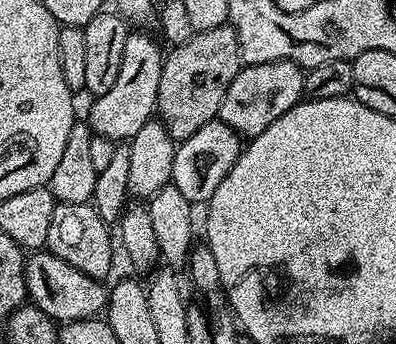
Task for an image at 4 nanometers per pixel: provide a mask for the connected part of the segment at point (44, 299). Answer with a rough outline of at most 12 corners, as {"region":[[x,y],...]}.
{"region":[[49,252],[27,257],[29,301],[59,324],[99,317],[99,279]]}

